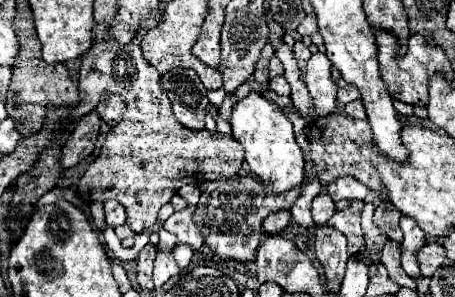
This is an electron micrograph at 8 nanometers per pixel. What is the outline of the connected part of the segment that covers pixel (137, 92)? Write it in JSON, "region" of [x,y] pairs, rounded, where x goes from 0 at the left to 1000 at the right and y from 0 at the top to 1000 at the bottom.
{"region":[[[207,88],[207,101],[211,101],[207,155],[180,189],[180,222],[176,222],[171,290],[176,290],[180,337],[156,374],[152,401],[165,411],[185,384],[209,370],[233,316],[259,316],[277,350],[277,377],[273,377],[268,411],[259,424],[242,431],[242,444],[233,451],[224,512],[198,552],[169,633],[185,673],[229,680],[233,667],[255,667],[277,700],[277,721],[281,721],[277,754],[295,781],[316,781],[343,754],[352,694],[369,687],[374,667],[382,660],[382,646],[391,646],[391,633],[400,633],[404,620],[440,626],[462,606],[505,599],[505,593],[523,586],[532,572],[536,505],[532,505],[527,478],[519,478],[510,458],[497,458],[484,444],[462,444],[453,431],[413,438],[409,424],[396,424],[396,411],[387,411],[387,397],[378,384],[378,350],[369,343],[369,323],[360,316],[356,269],[352,269],[356,256],[343,249],[343,236],[334,236],[334,222],[325,222],[321,195],[312,189],[308,155],[295,141],[264,155],[255,135],[237,135],[233,88]]]}

